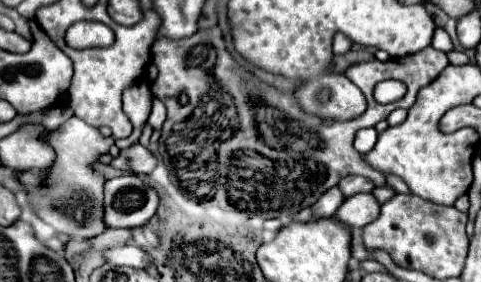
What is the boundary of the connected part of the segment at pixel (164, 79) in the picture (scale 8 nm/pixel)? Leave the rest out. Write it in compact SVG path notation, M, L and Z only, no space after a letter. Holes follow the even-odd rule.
M219 27L201 29L183 41L157 41L151 49L151 59L159 75L149 89L167 107L167 121L159 139L159 157L165 167L169 167L171 183L189 195L189 199L205 201L207 207L259 215L263 219L297 215L347 175L361 175L373 181L375 187L385 187L385 177L375 173L353 149L355 133L385 121L393 109L409 109L417 91L449 65L447 55L437 49L423 49L407 57L389 59L387 63L377 59L359 63L347 69L345 75L367 97L367 111L351 121L319 123L317 117L297 107L293 95L283 95L237 67L225 51ZM383 79L403 81L407 85L405 97L389 105L377 103L371 83ZM203 99L207 99L207 119L187 119L193 117Z

